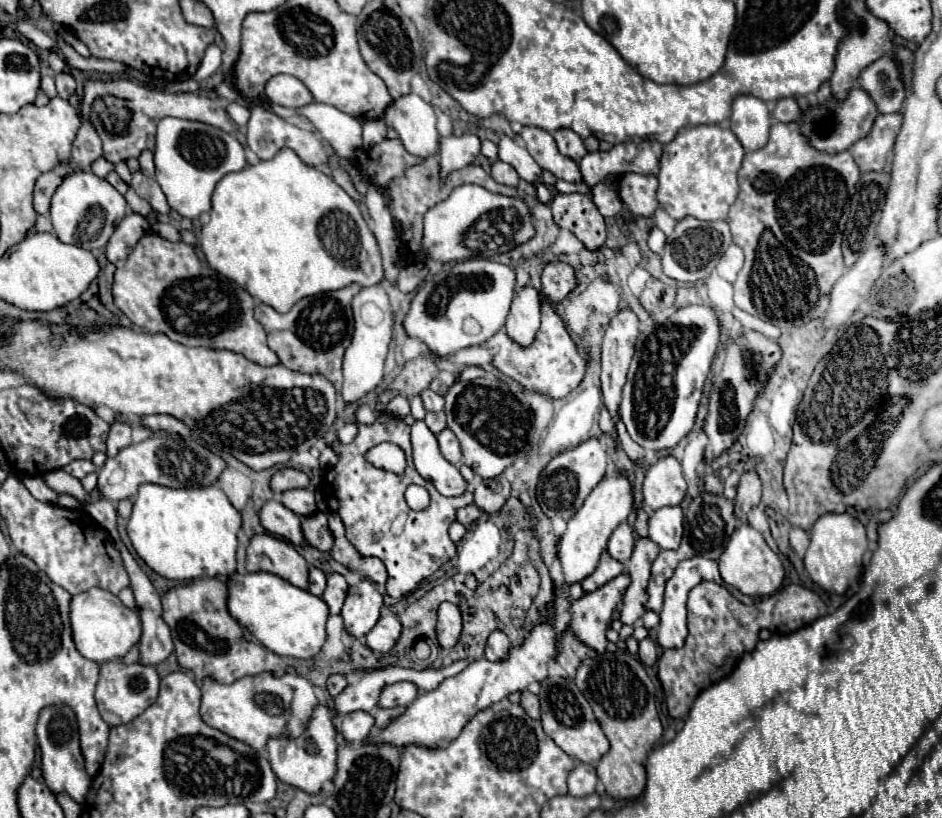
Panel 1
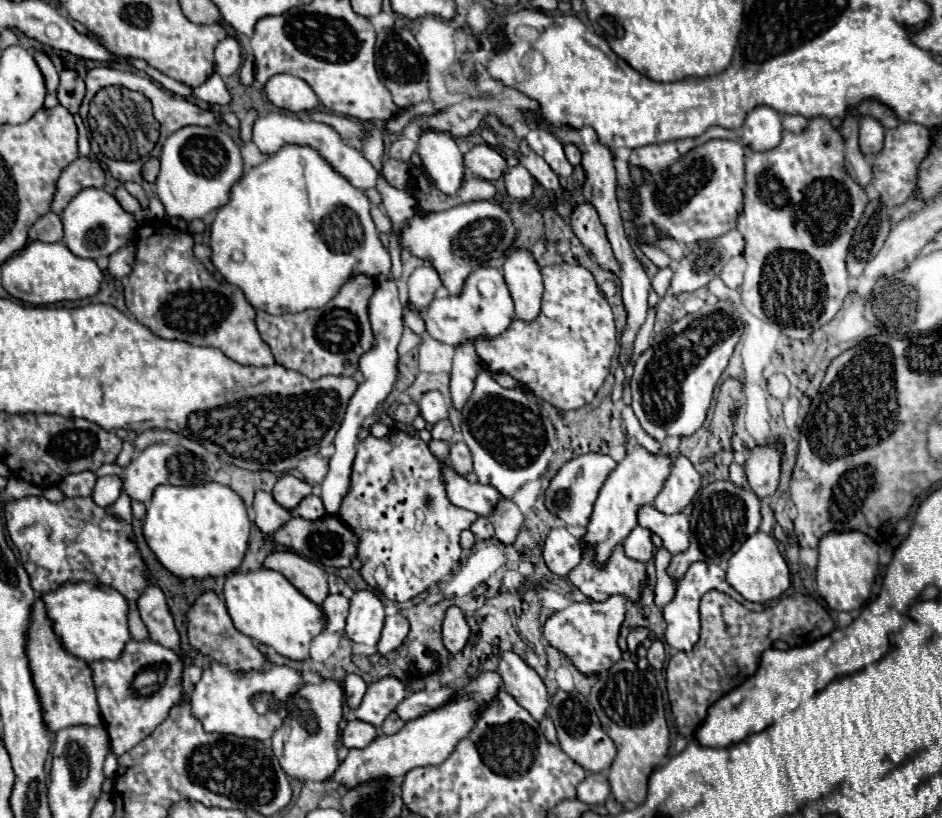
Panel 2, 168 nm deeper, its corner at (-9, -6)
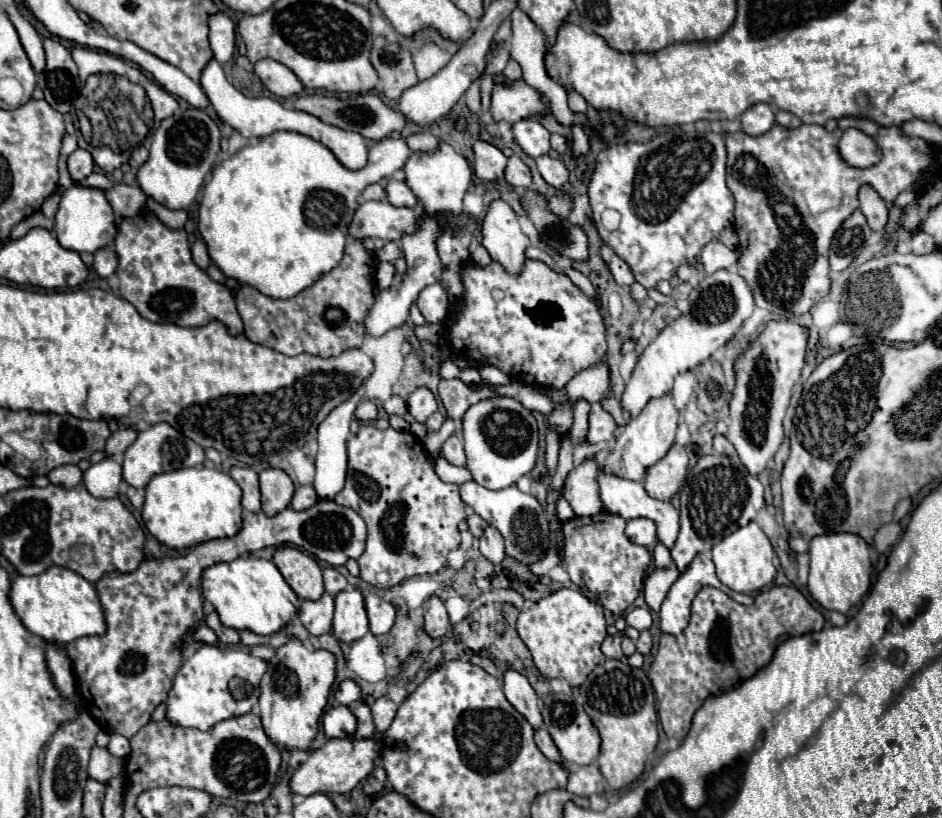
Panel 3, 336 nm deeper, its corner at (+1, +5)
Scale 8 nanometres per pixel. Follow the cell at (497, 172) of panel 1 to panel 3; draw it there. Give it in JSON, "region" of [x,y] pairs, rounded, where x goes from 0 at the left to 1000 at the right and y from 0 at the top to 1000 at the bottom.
{"region":[[[544,189],[544,192],[539,194],[537,221],[539,221],[544,229],[550,229],[550,231],[561,231],[561,229],[565,226],[563,207],[554,199],[554,194],[552,194],[550,189]]]}

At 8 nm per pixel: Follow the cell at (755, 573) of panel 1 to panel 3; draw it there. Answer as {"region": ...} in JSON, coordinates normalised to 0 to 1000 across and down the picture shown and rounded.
{"region":[[[800,637],[794,639],[792,644],[786,644],[783,649],[775,652],[762,666],[756,669],[756,686],[760,691],[762,708],[769,715],[773,715],[775,720],[786,722],[786,725],[807,722],[822,710],[824,693],[820,688],[820,681],[822,681],[822,671],[817,666],[815,656]]]}

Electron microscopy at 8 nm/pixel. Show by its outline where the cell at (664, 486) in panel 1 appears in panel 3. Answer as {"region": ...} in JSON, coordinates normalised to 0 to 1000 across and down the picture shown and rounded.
{"region":[[[713,544],[711,551],[696,568],[690,568],[686,573],[682,586],[684,598],[694,610],[711,612],[724,595],[728,573],[730,573],[728,549],[724,544]]]}

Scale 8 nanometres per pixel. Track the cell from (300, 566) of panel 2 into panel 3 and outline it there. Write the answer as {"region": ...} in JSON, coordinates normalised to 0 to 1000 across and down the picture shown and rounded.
{"region":[[[297,669],[291,676],[291,691],[316,727],[316,732],[335,735],[344,727],[342,696],[338,688],[312,669]]]}

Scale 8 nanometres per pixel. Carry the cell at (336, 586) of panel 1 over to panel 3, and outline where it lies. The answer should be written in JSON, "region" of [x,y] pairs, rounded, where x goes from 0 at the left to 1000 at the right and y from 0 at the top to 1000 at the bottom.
{"region":[[[344,725],[338,735],[318,735],[316,757],[327,769],[329,776],[344,776],[352,769],[355,730]]]}

